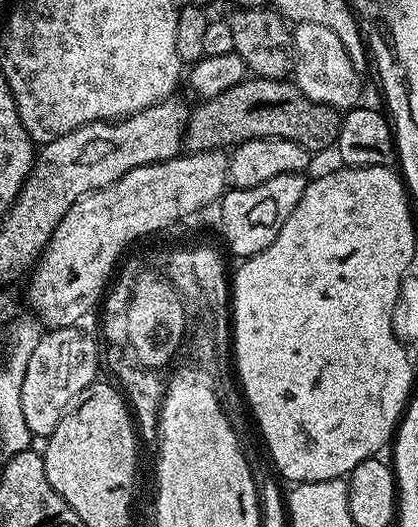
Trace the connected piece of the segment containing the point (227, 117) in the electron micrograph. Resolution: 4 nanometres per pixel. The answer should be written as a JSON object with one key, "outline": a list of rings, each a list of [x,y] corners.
{"outline":[[[245,77],[244,81],[226,88],[213,98],[203,99],[200,107],[188,115],[184,129],[183,149],[189,154],[204,150],[235,148],[241,142],[255,138],[281,138],[294,140],[309,152],[331,151],[340,131],[341,111],[335,106],[323,106],[310,100],[298,89],[295,81],[279,78]]]}

